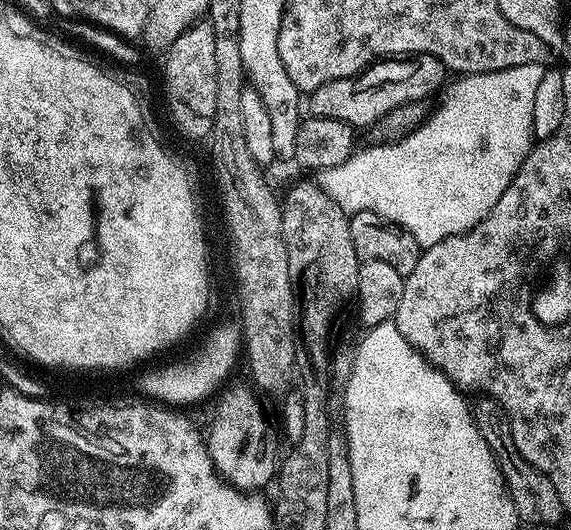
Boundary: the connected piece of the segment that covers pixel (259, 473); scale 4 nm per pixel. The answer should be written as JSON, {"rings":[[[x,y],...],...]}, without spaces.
{"rings":[[[231,387],[215,407],[215,420],[211,432],[205,435],[207,451],[215,468],[232,486],[240,489],[263,489],[277,475],[277,459],[271,456],[275,439],[267,428],[267,415],[259,399],[247,387]]]}

